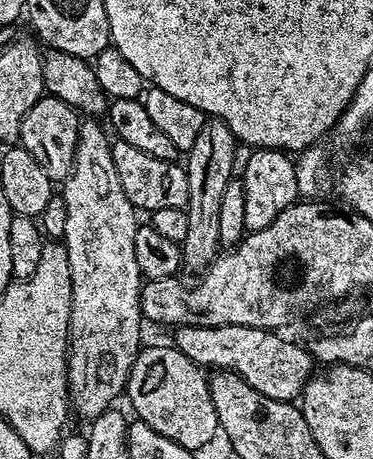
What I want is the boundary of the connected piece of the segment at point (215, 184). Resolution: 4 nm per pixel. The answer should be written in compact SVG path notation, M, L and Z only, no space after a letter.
M209 119L206 120L203 131L199 131L195 147L187 151L189 161L184 162L187 175L187 231L181 245L181 256L184 268L189 268L194 275L208 270L209 264L219 256L219 250L222 248L219 210L223 204L223 191L227 191L227 183L235 177L232 173L232 164L237 145L237 136L231 131L231 127L227 127L227 123Z

